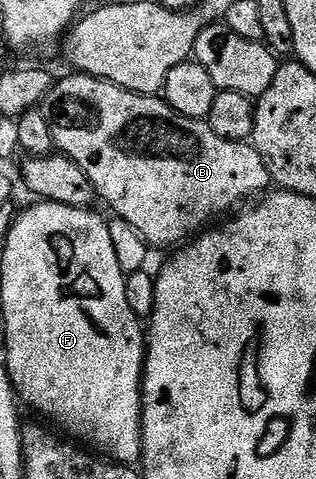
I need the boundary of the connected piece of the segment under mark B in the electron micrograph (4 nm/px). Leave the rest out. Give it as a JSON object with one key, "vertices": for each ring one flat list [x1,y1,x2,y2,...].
{"vertices":[[70,75,74,76,66,76,63,80,61,77,54,83,52,90,42,99,40,105,40,111,48,118,48,126,52,126,55,149,61,155,67,156,72,162,76,162,76,166,80,166,80,170,84,170,84,174,88,174,88,182,92,182,97,199,99,201,103,200,114,211,113,215,117,219,128,222,128,226,136,229,151,249,170,247,170,249,173,249,175,246,189,241,191,237,201,233,211,223,209,220,213,216,218,216,221,212,228,211,229,208,235,207,234,209,237,209,239,207,237,204,241,200,246,200,249,196,254,195,254,197,257,197,271,187,272,181,268,170,264,166,264,158,260,158,260,154,256,154,253,143,232,142,228,138,220,138,220,134,212,131,206,120,193,120,187,116,181,116,179,112,170,108,165,99,159,98,157,95,141,96,138,92,129,92,127,88,121,88,107,80,101,80,98,76]]}

